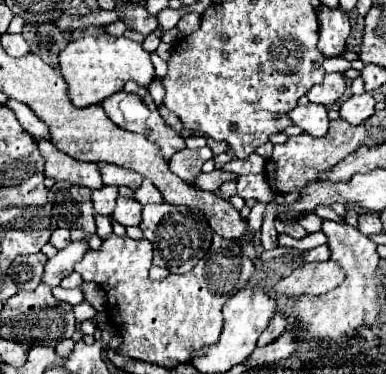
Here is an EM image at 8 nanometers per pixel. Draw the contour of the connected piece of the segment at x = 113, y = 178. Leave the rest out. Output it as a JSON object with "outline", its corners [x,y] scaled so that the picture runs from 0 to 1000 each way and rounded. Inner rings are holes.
{"outline":[[[262,439],[256,455],[262,455],[267,492],[277,492],[277,497],[334,497],[339,508],[355,508],[365,497],[365,487],[370,487],[370,476],[355,460],[313,449],[313,444]]]}

